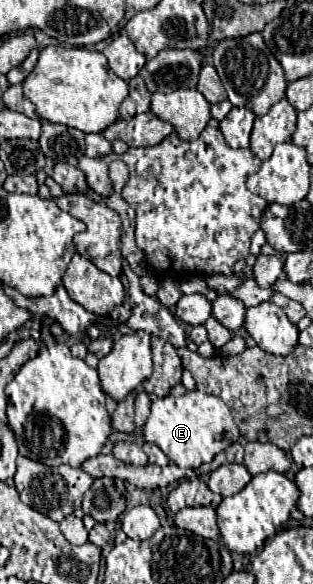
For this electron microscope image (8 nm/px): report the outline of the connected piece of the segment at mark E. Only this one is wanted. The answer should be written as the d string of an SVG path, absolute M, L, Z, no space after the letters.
M198 389L188 391L180 397L168 395L156 399L150 407L150 415L142 431L142 439L158 445L178 467L198 467L202 463L208 463L216 453L224 451L240 437L230 407L220 397L202 393Z

